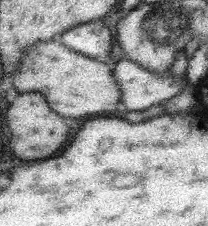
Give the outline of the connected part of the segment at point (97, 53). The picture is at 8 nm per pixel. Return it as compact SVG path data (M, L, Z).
M102 20L79 25L67 35L63 35L60 40L73 51L79 51L91 59L107 57L113 49L113 33Z

